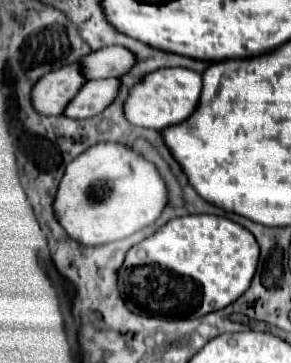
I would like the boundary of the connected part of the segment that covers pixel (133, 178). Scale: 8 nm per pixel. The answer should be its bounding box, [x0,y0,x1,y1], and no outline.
[55,142,169,246]

